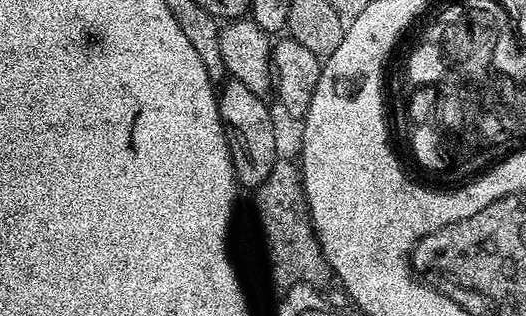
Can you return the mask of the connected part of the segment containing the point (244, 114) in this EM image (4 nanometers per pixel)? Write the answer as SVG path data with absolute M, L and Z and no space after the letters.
M228 78L218 92L219 112L229 145L229 153L235 170L235 180L243 189L260 187L269 177L275 160L280 158L279 139L275 136L275 123L267 108L267 99L253 93L253 89L241 85L241 81Z

